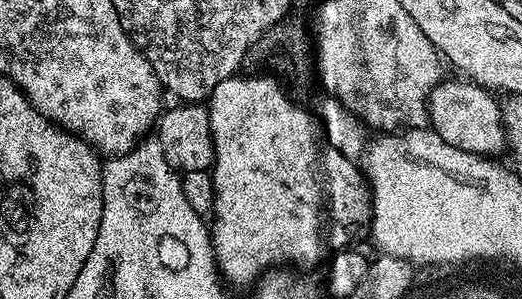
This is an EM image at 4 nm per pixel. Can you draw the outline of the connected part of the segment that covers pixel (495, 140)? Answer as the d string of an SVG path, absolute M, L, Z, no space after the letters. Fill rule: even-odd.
M443 79L430 93L430 100L426 102L426 110L430 113L429 128L438 133L444 143L460 147L460 151L468 151L481 157L498 155L506 145L506 128L502 125L499 98L491 90L483 89L469 79L457 80Z

